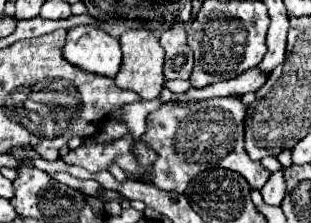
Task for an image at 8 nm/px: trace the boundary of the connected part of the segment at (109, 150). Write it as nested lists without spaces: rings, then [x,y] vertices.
[[[129,135],[103,145],[81,145],[69,151],[63,161],[85,167],[91,173],[109,169],[111,163],[117,163],[125,173],[137,171],[137,159],[133,159],[133,139],[129,139]]]

